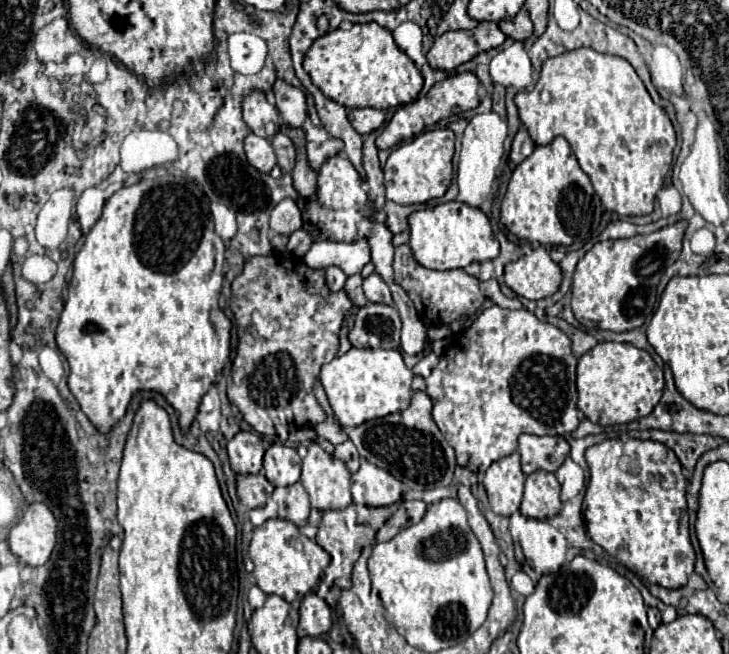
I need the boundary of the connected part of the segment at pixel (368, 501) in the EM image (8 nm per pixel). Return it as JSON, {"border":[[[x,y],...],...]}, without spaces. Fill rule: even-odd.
{"border":[[[363,460],[361,468],[351,476],[351,494],[355,504],[365,506],[387,506],[401,498],[401,482],[391,478],[387,470],[379,470],[371,466],[371,462]]]}

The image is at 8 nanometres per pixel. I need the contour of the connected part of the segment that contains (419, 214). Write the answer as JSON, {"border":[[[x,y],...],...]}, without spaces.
{"border":[[[443,202],[437,206],[427,206],[409,214],[411,240],[409,246],[413,250],[415,260],[431,270],[453,270],[465,268],[471,262],[493,260],[499,254],[499,242],[491,230],[489,218],[473,206],[463,202]]]}

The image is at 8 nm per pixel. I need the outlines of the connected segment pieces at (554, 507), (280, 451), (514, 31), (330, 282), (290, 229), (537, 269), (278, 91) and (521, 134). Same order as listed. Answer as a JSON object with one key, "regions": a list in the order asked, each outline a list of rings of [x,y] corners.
{"regions":[[[[537,470],[525,480],[525,496],[521,500],[521,514],[535,520],[549,520],[559,514],[559,482],[555,474]]],[[[273,444],[265,452],[263,470],[273,486],[291,486],[301,476],[301,458],[295,448]]],[[[525,8],[513,20],[499,22],[499,28],[505,36],[509,36],[513,40],[519,40],[519,42],[525,42],[533,34],[533,26],[531,26],[531,20],[529,20]]],[[[329,266],[329,268],[325,268],[325,278],[327,278],[327,286],[331,290],[341,290],[347,276],[339,266]]],[[[285,198],[281,200],[273,212],[271,212],[271,228],[277,232],[277,234],[285,234],[285,236],[291,236],[295,230],[299,230],[303,226],[303,216],[301,216],[301,210],[299,206],[291,200],[291,198]]],[[[539,246],[539,248],[535,248],[531,254],[521,256],[519,260],[507,264],[503,278],[505,278],[505,284],[507,284],[517,296],[523,296],[523,298],[527,298],[527,300],[541,300],[541,298],[547,298],[547,296],[551,296],[551,294],[555,294],[555,292],[559,290],[563,276],[561,276],[559,264],[555,264],[555,262],[549,258],[547,250],[545,250],[543,246]]],[[[283,80],[275,82],[273,92],[275,92],[275,100],[277,100],[275,106],[277,106],[279,114],[281,114],[281,120],[289,128],[301,128],[305,118],[307,118],[305,94],[299,88],[295,88],[295,86],[291,86],[291,84],[283,82]]],[[[519,128],[519,132],[513,138],[513,146],[511,146],[511,154],[509,154],[511,162],[515,162],[515,164],[523,162],[533,152],[533,148],[535,148],[535,142],[531,140],[529,132],[525,128]]]]}

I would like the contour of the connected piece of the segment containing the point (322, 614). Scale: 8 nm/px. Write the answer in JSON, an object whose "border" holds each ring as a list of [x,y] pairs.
{"border":[[[307,594],[301,602],[301,620],[297,626],[297,636],[305,638],[305,636],[325,636],[332,626],[332,608],[327,606],[325,600],[321,600],[317,594]]]}

